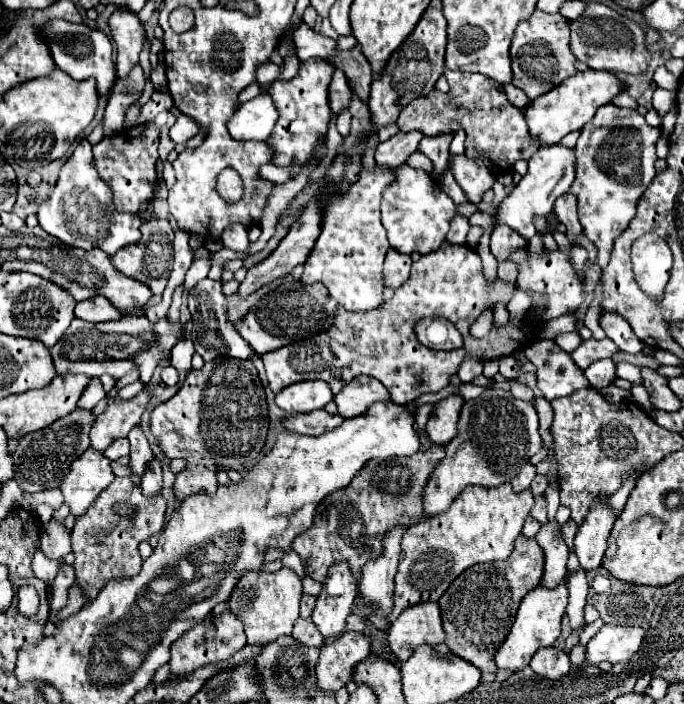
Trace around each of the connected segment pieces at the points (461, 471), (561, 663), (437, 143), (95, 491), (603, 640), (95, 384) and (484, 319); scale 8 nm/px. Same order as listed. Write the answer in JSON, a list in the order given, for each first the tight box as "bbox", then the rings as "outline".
[{"bbox":[423,388,541,516],"outline":[[[487,388],[481,398],[467,400],[457,422],[457,436],[445,444],[445,458],[437,464],[423,490],[423,510],[427,516],[445,512],[465,486],[499,486],[511,482],[521,466],[541,448],[537,432],[539,418],[531,404],[513,398],[501,388]]]},{"bbox":[531,646,571,680],"outline":[[[549,646],[549,648],[539,648],[533,658],[531,658],[531,664],[533,672],[537,672],[539,676],[547,678],[547,680],[559,680],[561,676],[565,676],[571,668],[571,662],[569,662],[569,656],[567,652],[555,648],[555,646]]]},{"bbox":[419,132,453,172],"outline":[[[445,132],[441,136],[425,136],[419,144],[419,150],[433,162],[435,172],[443,172],[449,160],[449,144],[453,140],[453,132]]]},{"bbox":[61,450,115,516],"outline":[[[87,450],[71,464],[71,470],[61,484],[65,504],[71,508],[73,516],[87,512],[89,504],[115,480],[111,462],[95,450]]]},{"bbox":[583,624,643,666],"outline":[[[605,624],[587,644],[583,666],[599,662],[627,662],[641,648],[643,630],[639,626],[609,626]]]},{"bbox":[79,378,105,410],"outline":[[[93,378],[93,380],[89,382],[89,386],[87,386],[87,390],[83,392],[83,396],[81,396],[81,400],[79,400],[79,406],[91,410],[91,408],[95,408],[95,404],[97,404],[103,396],[105,396],[103,384],[99,382],[99,378]]]},{"bbox":[470,309,493,338],"outline":[[[490,309],[485,310],[471,325],[470,333],[476,338],[487,335],[492,328],[492,321],[493,312]]]}]

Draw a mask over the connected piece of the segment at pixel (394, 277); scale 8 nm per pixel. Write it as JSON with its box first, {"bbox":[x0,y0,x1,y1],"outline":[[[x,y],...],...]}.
{"bbox":[383,250,411,290],"outline":[[[389,250],[383,266],[383,286],[393,290],[399,288],[409,278],[409,270],[411,270],[411,256]]]}

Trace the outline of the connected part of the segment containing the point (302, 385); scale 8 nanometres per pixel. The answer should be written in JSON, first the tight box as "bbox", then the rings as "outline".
{"bbox":[275,380,333,414],"outline":[[[323,380],[297,382],[289,388],[283,388],[275,396],[275,404],[287,414],[305,414],[305,412],[323,408],[331,400],[333,400],[331,388]]]}

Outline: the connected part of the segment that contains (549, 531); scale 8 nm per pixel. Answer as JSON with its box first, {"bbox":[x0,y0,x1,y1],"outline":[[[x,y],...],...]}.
{"bbox":[535,522,569,588],"outline":[[[547,522],[537,532],[535,540],[541,546],[543,556],[545,556],[545,572],[541,578],[541,586],[543,588],[557,588],[557,584],[561,584],[561,580],[567,574],[565,566],[567,566],[567,554],[569,554],[569,548],[561,538],[559,524]]]}

